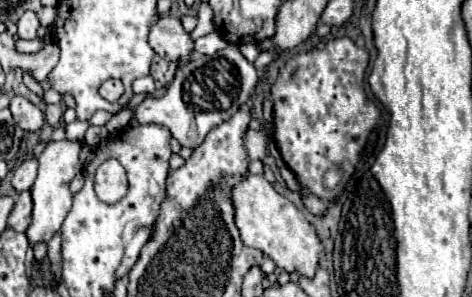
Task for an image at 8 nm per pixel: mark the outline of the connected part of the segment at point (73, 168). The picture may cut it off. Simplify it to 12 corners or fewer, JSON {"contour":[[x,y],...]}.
{"contour":[[104,126],[80,140],[48,142],[32,186],[30,244],[50,240],[72,206],[70,180],[84,144]]}

